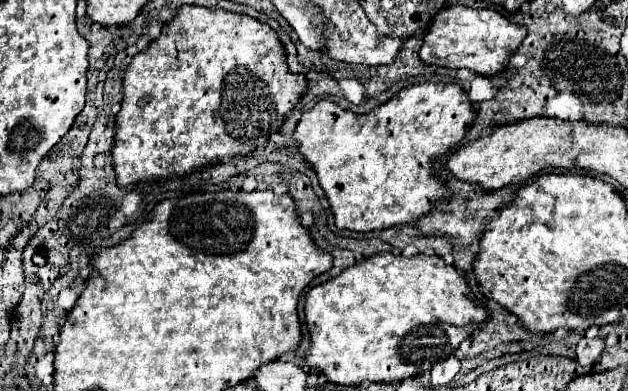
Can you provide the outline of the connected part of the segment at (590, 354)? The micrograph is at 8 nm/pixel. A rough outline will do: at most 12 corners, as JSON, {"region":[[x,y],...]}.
{"region":[[582,337],[576,359],[592,365],[604,351],[602,339]]}

